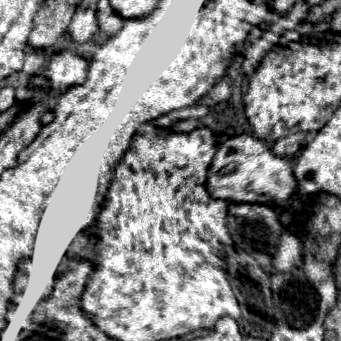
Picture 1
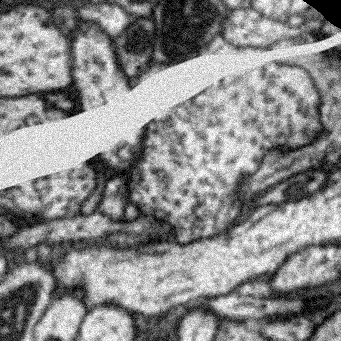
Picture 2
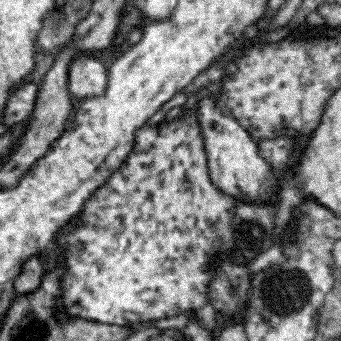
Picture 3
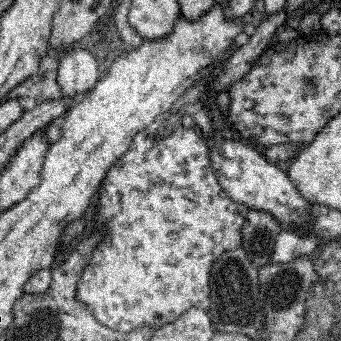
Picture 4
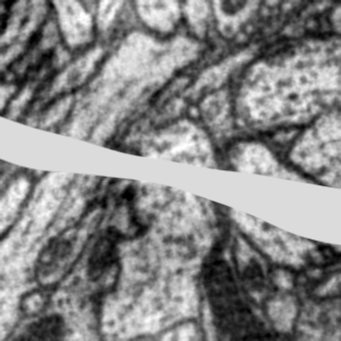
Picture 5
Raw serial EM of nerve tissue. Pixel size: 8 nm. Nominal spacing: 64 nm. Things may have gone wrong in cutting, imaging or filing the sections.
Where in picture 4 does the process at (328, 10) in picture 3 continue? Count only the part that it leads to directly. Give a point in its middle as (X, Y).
(335, 21)

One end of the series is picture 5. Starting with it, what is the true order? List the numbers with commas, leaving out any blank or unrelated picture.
5, 2, 4, 1, 3

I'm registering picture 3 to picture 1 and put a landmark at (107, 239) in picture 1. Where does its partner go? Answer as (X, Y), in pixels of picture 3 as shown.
(96, 224)

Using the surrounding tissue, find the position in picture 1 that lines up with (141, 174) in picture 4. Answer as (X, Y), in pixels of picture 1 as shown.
(144, 172)

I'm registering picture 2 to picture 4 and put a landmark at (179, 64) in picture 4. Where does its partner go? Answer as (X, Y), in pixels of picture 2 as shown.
(108, 274)

